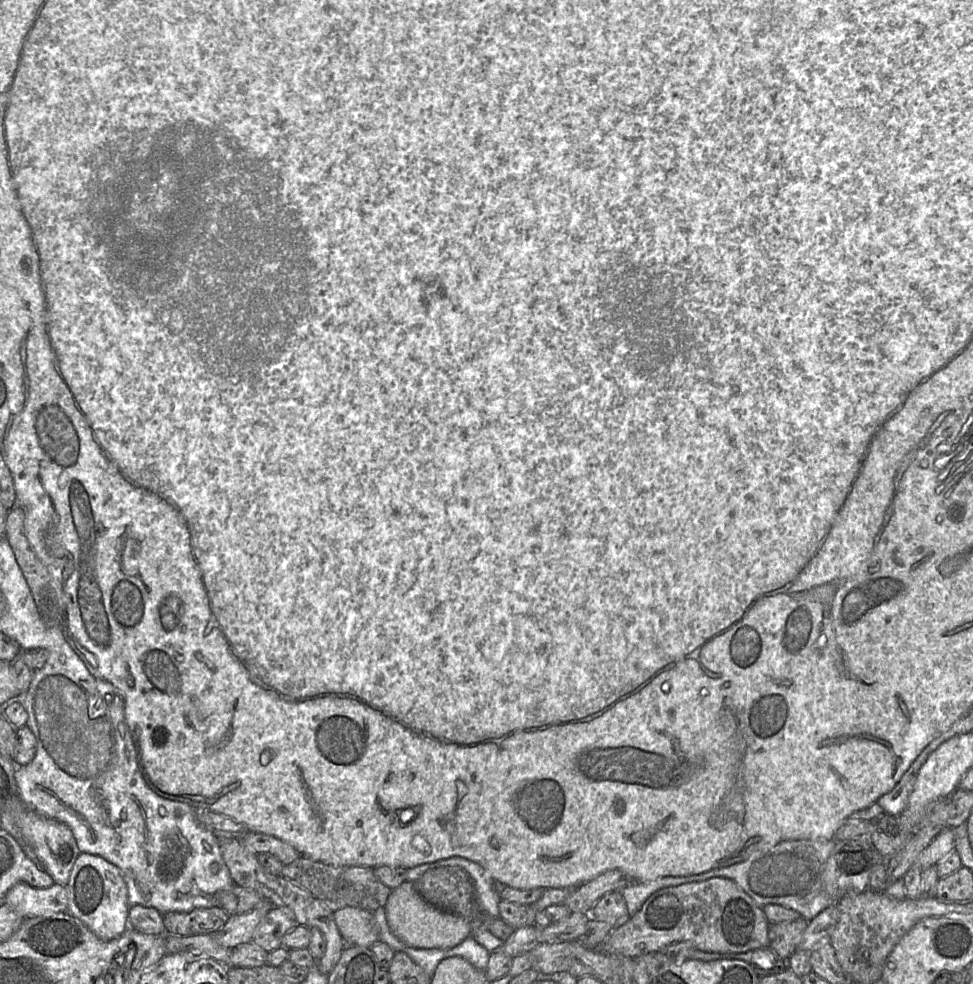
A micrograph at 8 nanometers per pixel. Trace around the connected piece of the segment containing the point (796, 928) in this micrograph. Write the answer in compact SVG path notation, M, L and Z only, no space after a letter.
M803 917L791 922L769 924L768 948L779 958L788 960L797 951L809 921Z

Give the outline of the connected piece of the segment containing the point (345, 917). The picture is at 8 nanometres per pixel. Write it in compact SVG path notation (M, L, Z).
M357 907L334 911L334 919L347 945L371 948L379 941L373 912Z

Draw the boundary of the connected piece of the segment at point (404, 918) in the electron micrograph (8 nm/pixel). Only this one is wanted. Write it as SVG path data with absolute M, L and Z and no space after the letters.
M405 881L393 889L384 910L391 932L410 947L450 949L471 935L470 924L465 918L428 903L419 894L414 882Z

